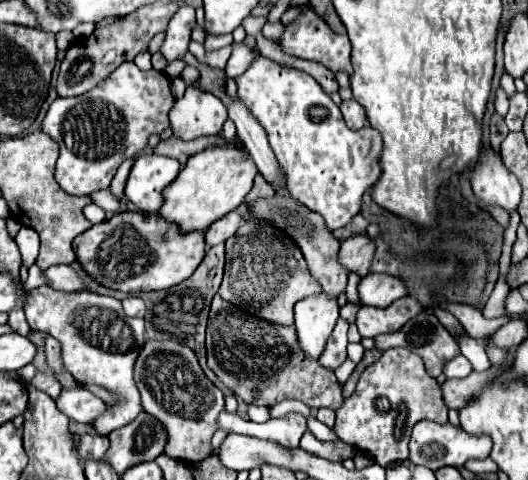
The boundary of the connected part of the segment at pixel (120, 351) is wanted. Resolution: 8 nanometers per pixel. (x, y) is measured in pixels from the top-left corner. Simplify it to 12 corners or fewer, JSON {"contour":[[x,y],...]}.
{"contour":[[29,292],[25,316],[63,348],[79,384],[117,404],[91,426],[107,436],[143,408],[133,364],[141,318],[95,292]]}

